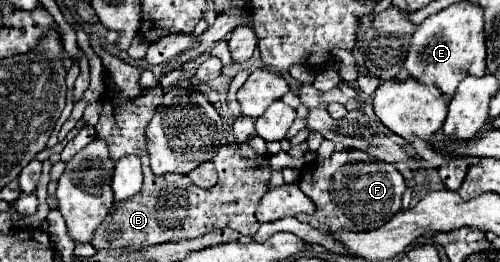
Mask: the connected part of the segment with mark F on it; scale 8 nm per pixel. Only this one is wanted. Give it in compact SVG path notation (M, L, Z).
M335 151L331 157L317 157L315 161L307 163L301 169L301 177L299 177L299 187L301 191L315 203L317 211L313 215L305 215L305 217L297 217L301 223L309 223L311 227L323 231L323 233L331 233L337 229L347 229L347 231L371 231L377 229L381 225L385 225L385 221L389 221L399 209L401 209L401 197L405 193L405 179L403 175L389 163L381 163L381 161L373 161L369 153L363 151Z

